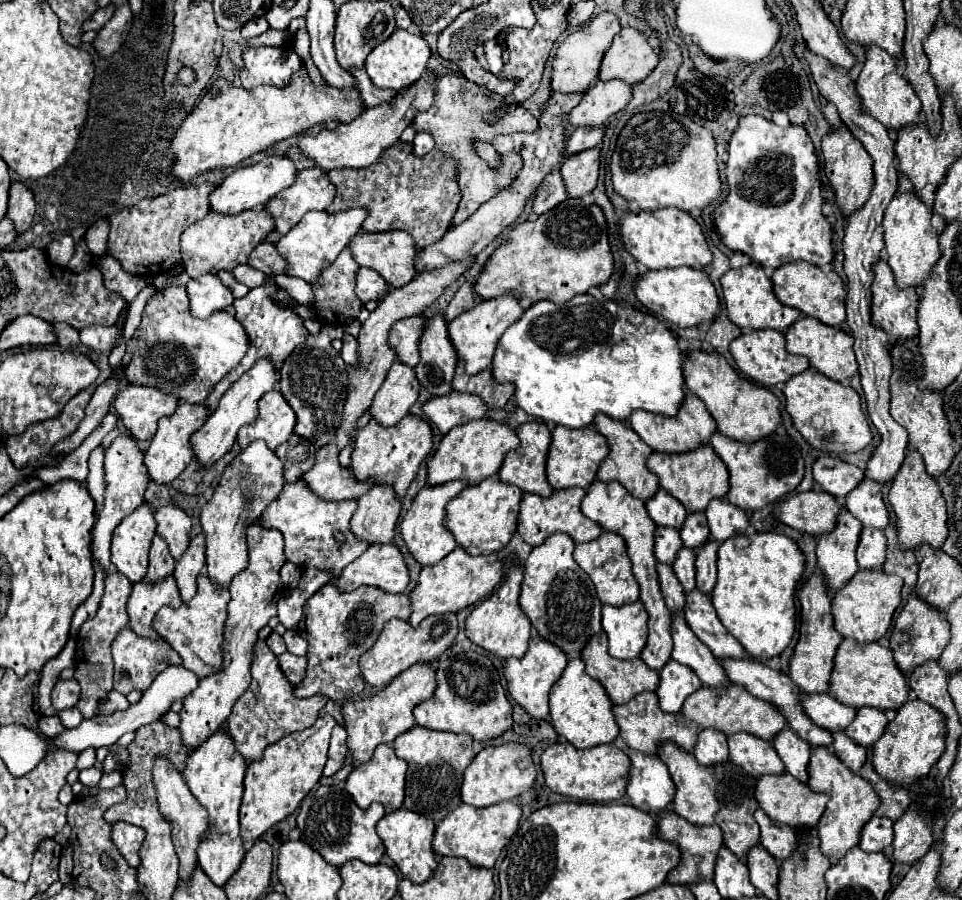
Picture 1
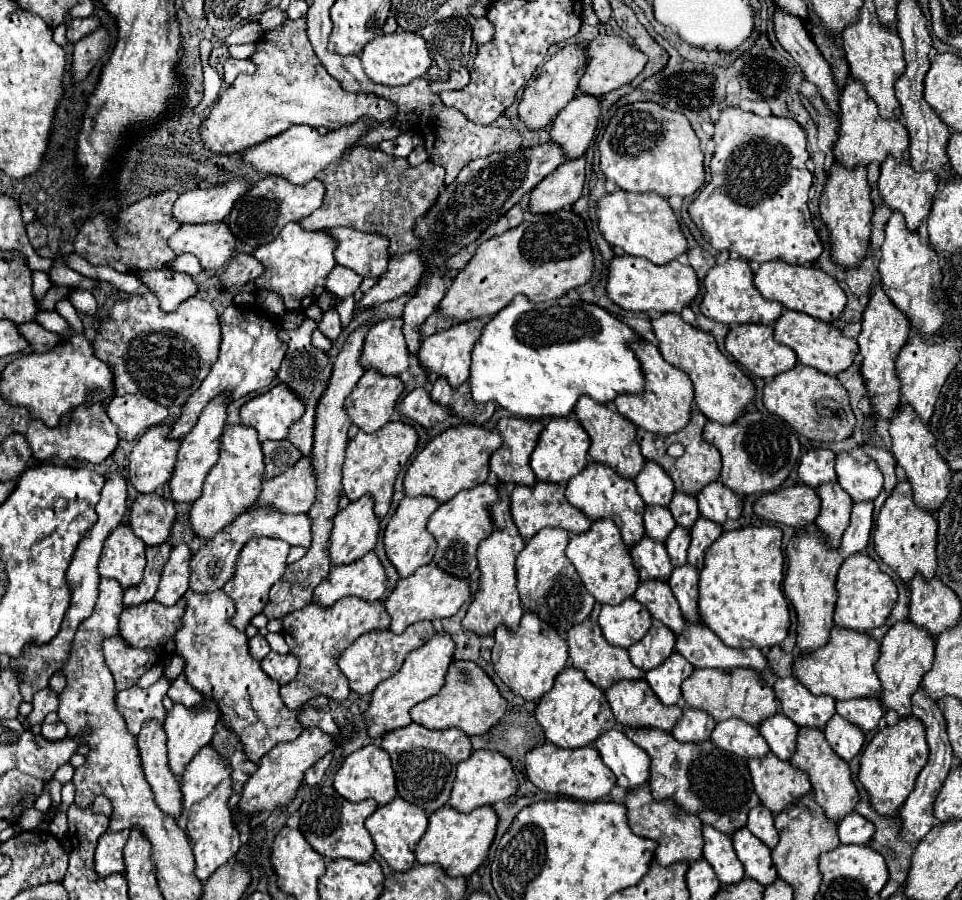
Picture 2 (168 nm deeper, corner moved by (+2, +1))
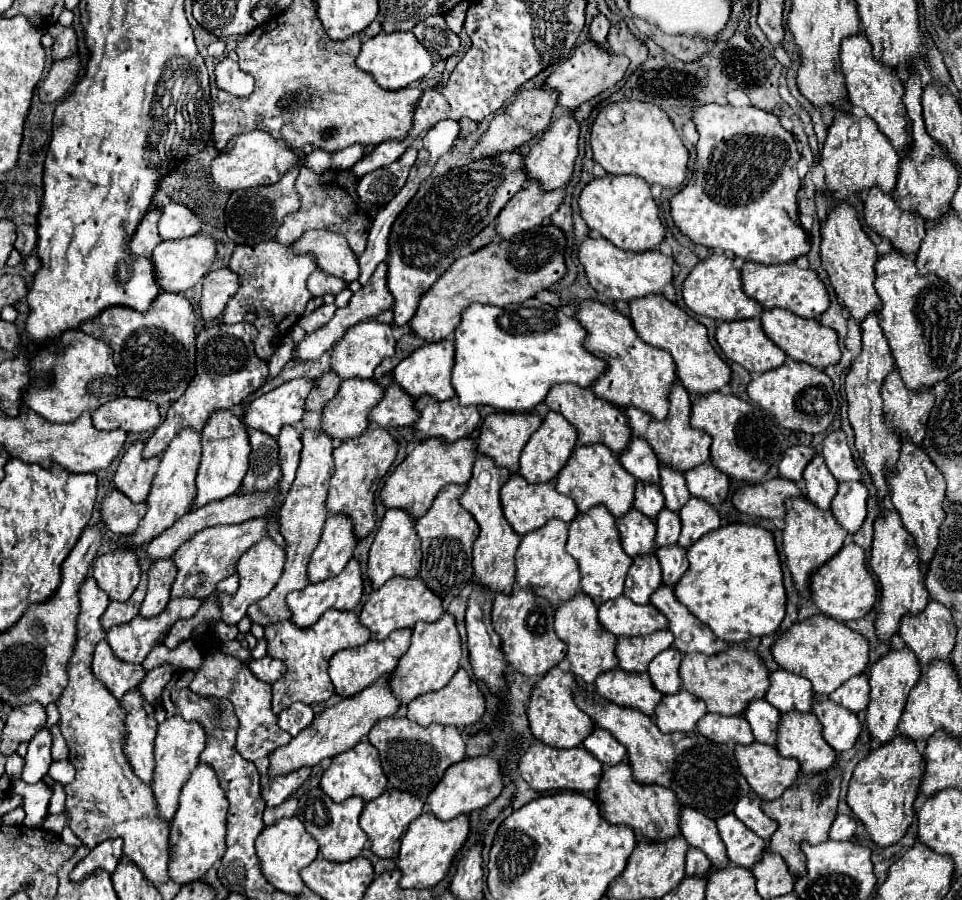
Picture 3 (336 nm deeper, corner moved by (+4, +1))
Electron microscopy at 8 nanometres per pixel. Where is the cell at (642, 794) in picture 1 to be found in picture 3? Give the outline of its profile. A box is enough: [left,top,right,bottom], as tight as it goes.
[583,728,627,766]

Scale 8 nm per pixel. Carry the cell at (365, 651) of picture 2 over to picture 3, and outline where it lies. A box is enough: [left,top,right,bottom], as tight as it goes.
[329,630,411,698]

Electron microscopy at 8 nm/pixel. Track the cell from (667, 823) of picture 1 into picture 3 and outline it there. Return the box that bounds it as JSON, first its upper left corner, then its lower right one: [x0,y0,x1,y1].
[597,762,681,840]

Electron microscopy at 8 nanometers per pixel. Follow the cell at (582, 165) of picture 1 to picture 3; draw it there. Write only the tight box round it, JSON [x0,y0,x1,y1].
[493,184,563,240]

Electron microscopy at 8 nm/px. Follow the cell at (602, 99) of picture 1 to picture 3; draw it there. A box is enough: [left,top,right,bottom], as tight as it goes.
[523,112,579,192]

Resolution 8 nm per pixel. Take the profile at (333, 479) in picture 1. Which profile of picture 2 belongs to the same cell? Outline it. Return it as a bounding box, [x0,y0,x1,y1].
[255,456,315,514]

